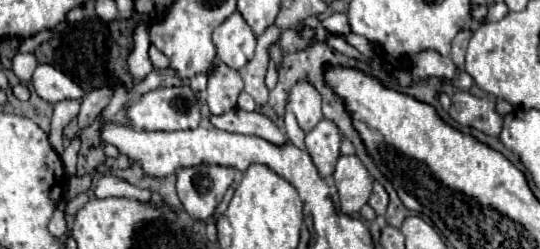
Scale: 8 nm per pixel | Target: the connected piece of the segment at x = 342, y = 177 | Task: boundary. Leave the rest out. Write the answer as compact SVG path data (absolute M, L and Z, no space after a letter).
M340 156L334 172L344 214L360 212L372 194L372 176L358 156Z

